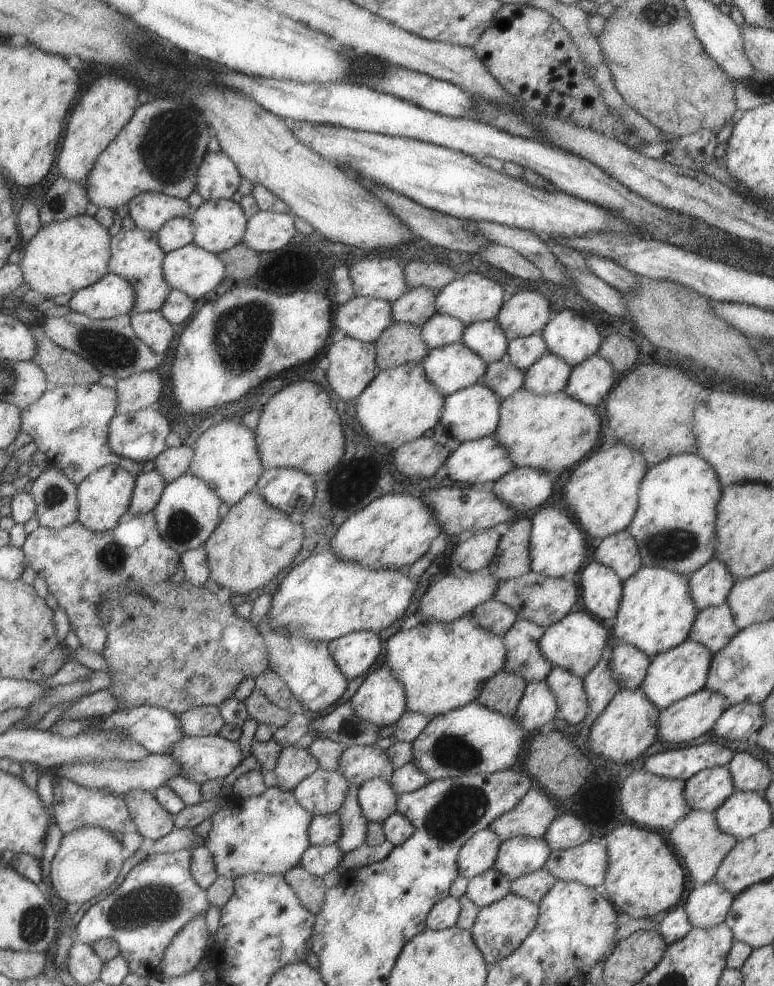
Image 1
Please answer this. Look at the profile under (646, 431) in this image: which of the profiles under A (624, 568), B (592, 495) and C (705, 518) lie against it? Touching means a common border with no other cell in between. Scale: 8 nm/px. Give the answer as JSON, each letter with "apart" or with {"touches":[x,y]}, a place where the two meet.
{"A":"apart","B":{"touches":[637,450]},"C":{"touches":[670,456]}}

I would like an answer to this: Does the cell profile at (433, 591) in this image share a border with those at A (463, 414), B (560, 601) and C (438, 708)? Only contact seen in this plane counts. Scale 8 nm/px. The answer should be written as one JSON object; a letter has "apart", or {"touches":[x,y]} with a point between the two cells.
{"A":"apart","B":{"touches":[494,589]},"C":{"touches":[444,621]}}

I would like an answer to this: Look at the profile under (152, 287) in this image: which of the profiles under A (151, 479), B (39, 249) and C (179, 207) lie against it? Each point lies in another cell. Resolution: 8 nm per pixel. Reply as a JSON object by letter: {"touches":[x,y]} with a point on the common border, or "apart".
{"A":"apart","B":{"touches":[109,254]},"C":{"touches":[145,229]}}

